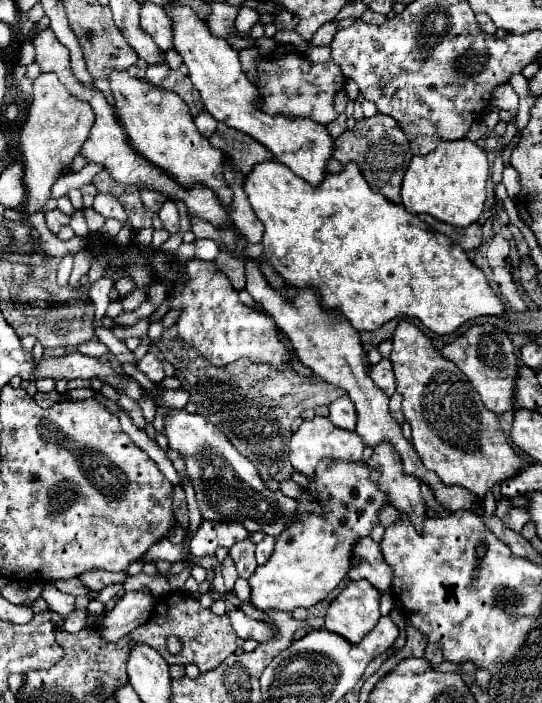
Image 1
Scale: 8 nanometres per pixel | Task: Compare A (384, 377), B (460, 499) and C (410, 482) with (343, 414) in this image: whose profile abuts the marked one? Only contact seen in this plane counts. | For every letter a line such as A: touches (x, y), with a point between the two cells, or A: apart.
A: apart
B: touches (355, 409)
C: apart

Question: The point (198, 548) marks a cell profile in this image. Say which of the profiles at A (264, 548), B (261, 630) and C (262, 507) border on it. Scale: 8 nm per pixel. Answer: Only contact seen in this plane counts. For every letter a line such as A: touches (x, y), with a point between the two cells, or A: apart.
A: apart
B: apart
C: touches (209, 521)

